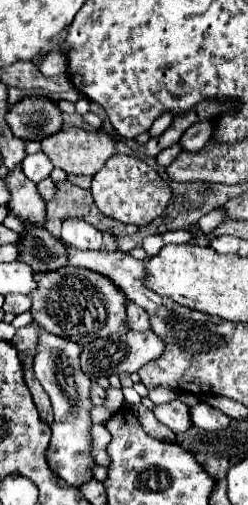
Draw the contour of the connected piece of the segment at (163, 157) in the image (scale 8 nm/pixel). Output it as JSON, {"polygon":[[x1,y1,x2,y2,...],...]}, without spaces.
{"polygon":[[174,143,172,147,168,147,168,149,164,149,158,157,156,157,156,161,158,161,158,165,162,165,162,167,168,167,174,159,176,159,176,155,182,151,182,145,180,143]]}

